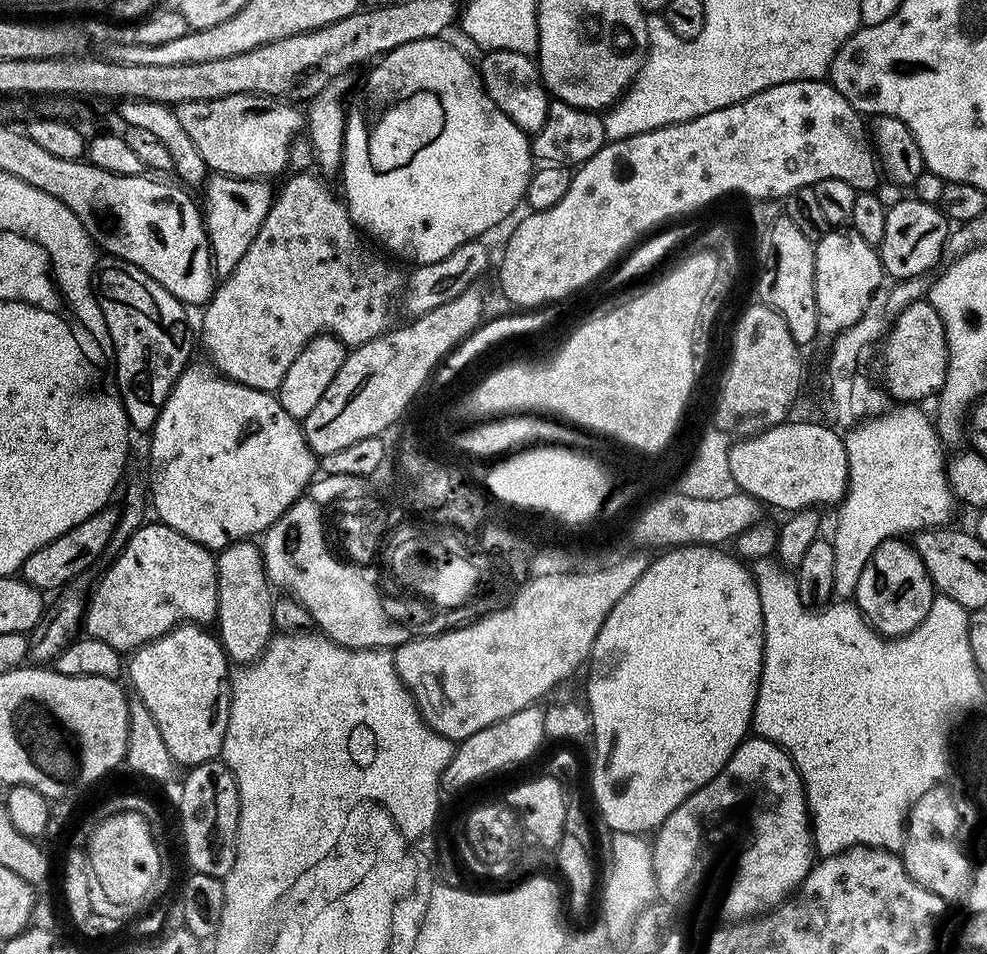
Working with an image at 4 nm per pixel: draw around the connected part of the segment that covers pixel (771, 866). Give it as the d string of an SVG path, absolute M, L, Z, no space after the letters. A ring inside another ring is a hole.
M758 735L745 738L736 747L724 769L709 784L702 786L694 794L690 794L690 798L686 798L686 802L682 802L682 806L678 806L678 810L674 810L674 814L670 814L670 818L666 818L666 822L660 824L654 833L651 845L656 891L667 903L677 909L689 908L692 912L705 912L708 916L717 916L720 919L717 921L720 922L739 922L759 916L783 904L799 889L814 863L814 841L808 814L808 799L804 796L804 784L800 781L800 775L794 766L794 762L774 742L764 740Z

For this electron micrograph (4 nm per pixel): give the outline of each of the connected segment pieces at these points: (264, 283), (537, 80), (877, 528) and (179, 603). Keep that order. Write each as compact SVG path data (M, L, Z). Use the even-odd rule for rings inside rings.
M300 172L297 176L292 176L284 184L284 189L275 193L270 210L266 214L266 222L262 222L262 230L258 230L258 234L254 237L254 242L250 242L250 250L246 250L246 254L242 254L242 262L238 262L238 266L234 266L234 270L230 275L223 277L219 281L218 287L213 291L211 300L203 305L202 312L204 317L200 320L200 340L204 343L204 348L208 351L207 359L210 361L211 367L220 375L228 380L236 380L242 386L250 386L254 390L262 390L263 392L275 393L279 389L282 378L286 378L286 370L290 370L290 366L294 366L294 358L298 358L298 354L311 340L321 334L331 334L337 340L342 341L345 346L355 346L357 344L365 344L374 338L384 335L389 331L390 324L388 319L391 318L392 312L388 306L388 299L392 295L397 295L398 284L396 288L396 272L379 256L379 251L371 252L364 245L365 237L361 235L352 217L348 215L345 201L339 195L336 196L319 180L319 175L311 176L308 172Z
M488 50L483 53L484 61L478 64L478 71L488 97L526 134L543 131L547 122L550 93L540 77L540 65L529 53L514 50Z
M912 402L889 407L881 416L855 425L843 437L849 472L844 499L835 509L836 529L830 533L834 546L833 597L855 597L858 578L882 541L951 521L954 497L946 473L946 448L929 413L927 416L920 408Z
M145 522L113 564L99 573L86 604L83 627L87 635L106 642L115 652L131 654L181 624L211 625L217 610L213 549L203 548L165 524Z

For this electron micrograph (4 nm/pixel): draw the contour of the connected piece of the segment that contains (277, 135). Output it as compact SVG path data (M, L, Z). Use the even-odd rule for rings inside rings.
M255 92L214 98L206 102L175 105L182 130L190 134L190 142L198 146L198 154L213 173L239 176L242 180L272 178L288 164L288 147L292 135L302 128L302 112L291 108L280 98L261 96Z

